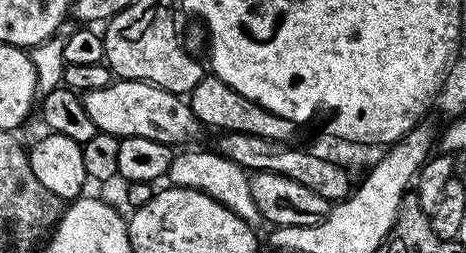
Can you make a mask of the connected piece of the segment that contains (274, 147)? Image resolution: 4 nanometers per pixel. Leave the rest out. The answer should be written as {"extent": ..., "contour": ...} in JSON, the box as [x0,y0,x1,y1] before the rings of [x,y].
{"extent":[214,132,354,204],"contour":[[[224,132],[214,145],[215,153],[229,158],[249,172],[278,172],[282,176],[290,176],[290,180],[298,180],[298,184],[306,184],[310,192],[318,192],[318,196],[326,196],[335,204],[348,197],[354,189],[354,182],[348,179],[349,172],[343,165],[332,163],[330,159],[312,154],[311,149],[299,150],[299,145],[278,140],[265,140],[263,136],[250,136],[246,132]]]}

